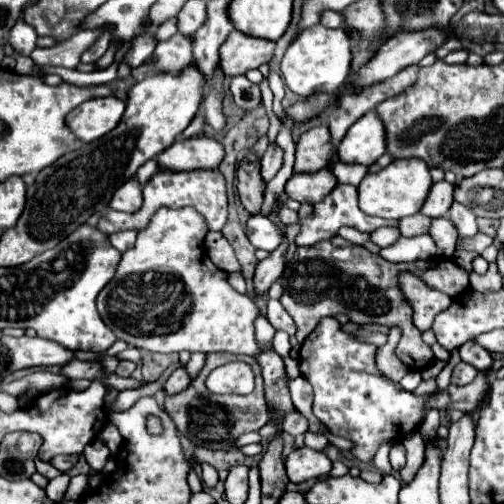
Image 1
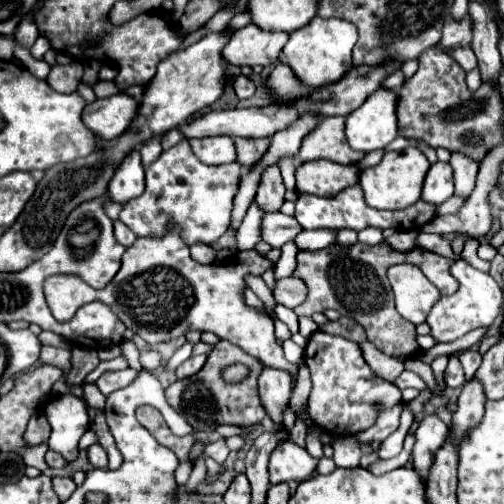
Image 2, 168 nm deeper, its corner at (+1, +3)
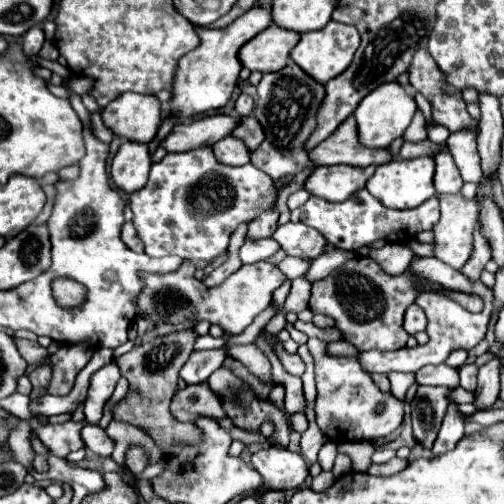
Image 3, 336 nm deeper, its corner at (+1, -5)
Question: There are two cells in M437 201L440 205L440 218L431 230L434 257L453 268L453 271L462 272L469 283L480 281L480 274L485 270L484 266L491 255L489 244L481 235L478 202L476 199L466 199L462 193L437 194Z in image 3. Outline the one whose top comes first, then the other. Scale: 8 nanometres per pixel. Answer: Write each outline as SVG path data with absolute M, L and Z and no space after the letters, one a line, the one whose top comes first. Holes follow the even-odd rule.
M462 193L437 194L437 201L440 205L440 218L436 224L433 224L431 230L434 257L437 260L441 260L441 263L453 268L453 271L459 271L472 254L476 227L480 226L480 207L476 199L466 199Z
M476 227L472 254L467 263L464 264L464 267L459 269L459 272L462 272L465 279L468 279L471 284L480 281L480 274L482 274L482 270L485 270L484 266L486 266L486 262L490 258L489 244L485 241L484 236L481 235L481 227Z

